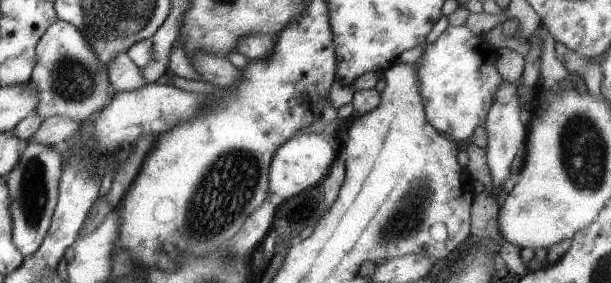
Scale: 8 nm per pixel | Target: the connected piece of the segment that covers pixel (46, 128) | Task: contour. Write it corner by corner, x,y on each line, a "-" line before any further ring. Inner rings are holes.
59,115
47,117
27,140
20,142
18,152
20,153
24,150
27,141
35,141
51,146
58,145
61,141
66,141
75,133
78,130
78,126
79,123
72,118

